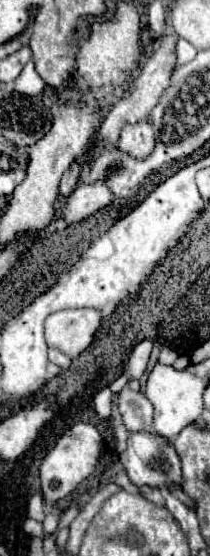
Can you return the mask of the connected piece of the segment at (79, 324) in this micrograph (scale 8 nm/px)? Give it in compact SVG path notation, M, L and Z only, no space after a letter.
M98 308L58 310L46 318L46 342L76 358L90 346L100 320L102 312Z

